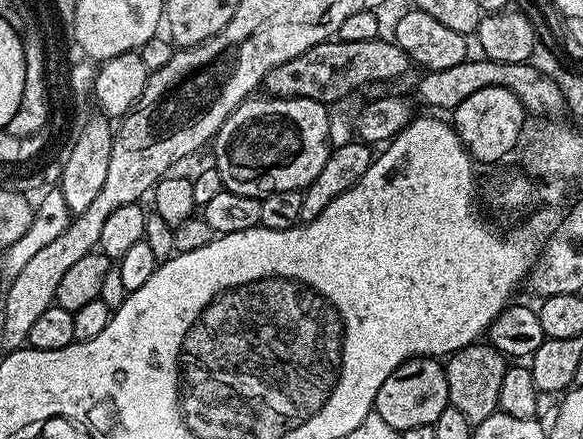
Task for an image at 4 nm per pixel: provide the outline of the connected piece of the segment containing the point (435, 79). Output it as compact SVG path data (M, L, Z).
M467 59L456 63L456 67L444 67L443 69L431 69L423 72L418 81L418 97L427 105L427 110L446 109L452 111L468 95L480 91L480 87L495 85L510 89L520 99L520 103L526 109L527 114L539 113L542 117L554 117L558 112L567 108L564 95L560 87L550 77L537 72L529 63L517 65L516 63L500 63L499 61L488 61L485 59Z

